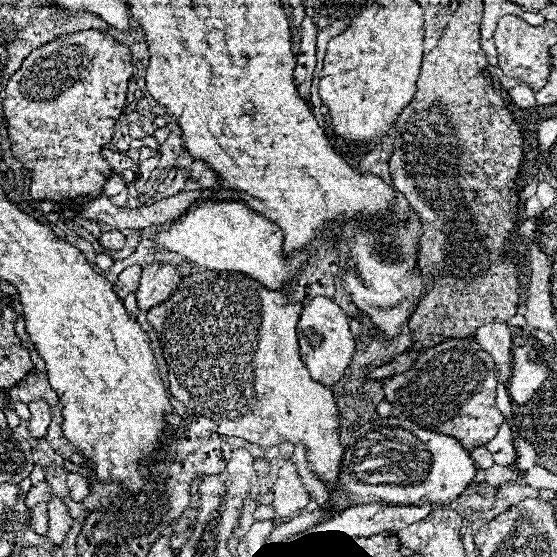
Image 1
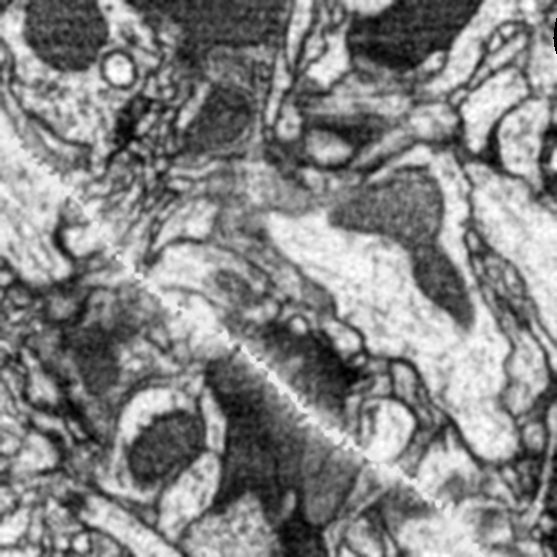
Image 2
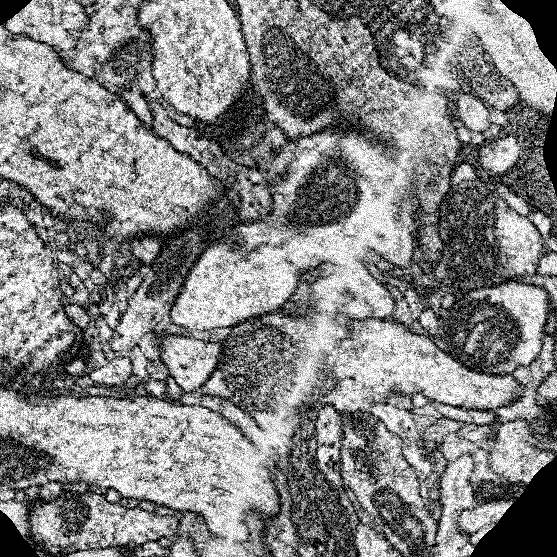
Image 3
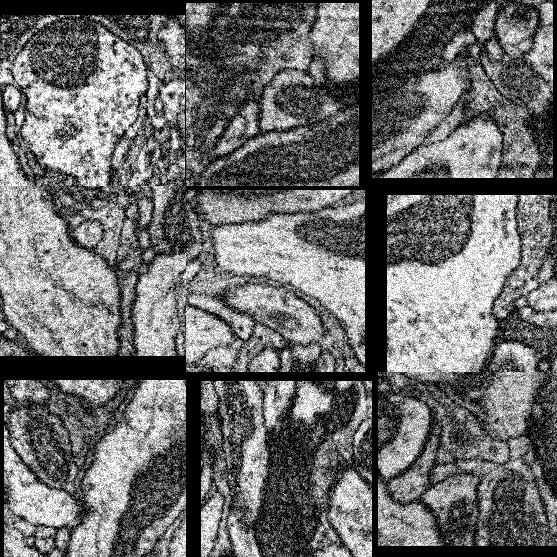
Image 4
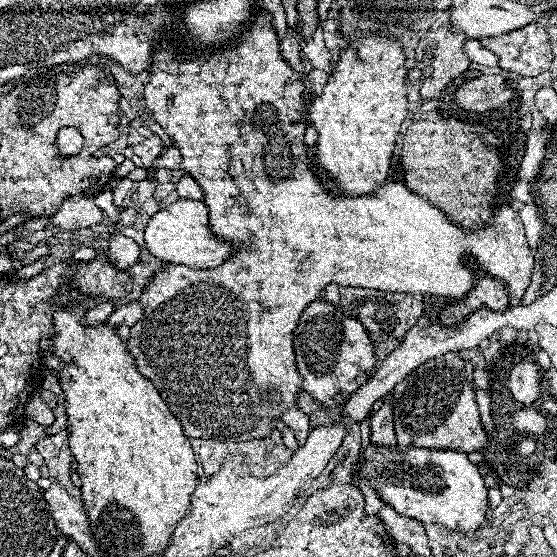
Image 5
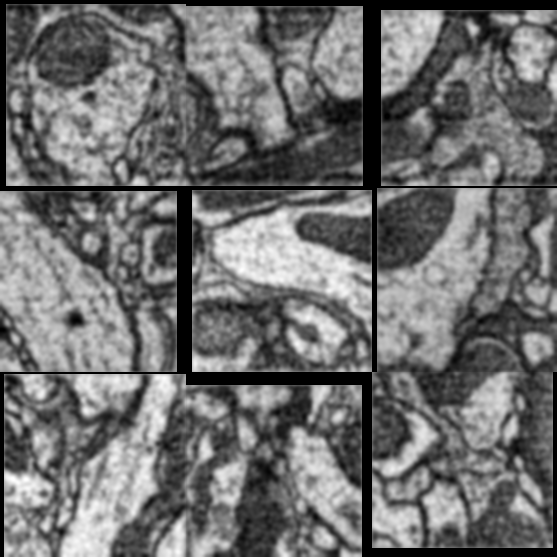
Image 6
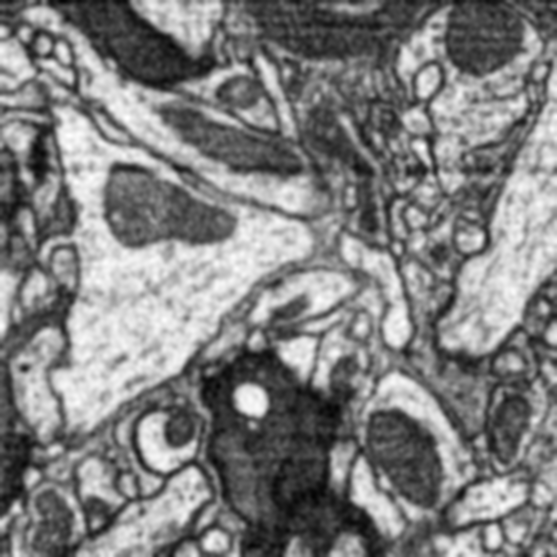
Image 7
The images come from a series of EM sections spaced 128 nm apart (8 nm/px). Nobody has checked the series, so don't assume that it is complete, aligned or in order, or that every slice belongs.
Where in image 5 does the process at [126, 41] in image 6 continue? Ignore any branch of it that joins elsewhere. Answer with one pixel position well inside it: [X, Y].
[29, 177]

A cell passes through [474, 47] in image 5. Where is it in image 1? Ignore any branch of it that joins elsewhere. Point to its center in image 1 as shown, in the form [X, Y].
[497, 5]

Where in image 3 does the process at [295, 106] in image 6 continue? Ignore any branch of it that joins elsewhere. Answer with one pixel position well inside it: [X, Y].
[133, 98]

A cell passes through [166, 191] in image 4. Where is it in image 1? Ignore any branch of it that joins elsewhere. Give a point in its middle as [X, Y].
[159, 281]

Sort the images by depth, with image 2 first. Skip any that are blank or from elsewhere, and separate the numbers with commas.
2, 7, 4, 6, 3, 1, 5

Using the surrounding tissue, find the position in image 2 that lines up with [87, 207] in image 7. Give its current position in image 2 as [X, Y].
[461, 200]

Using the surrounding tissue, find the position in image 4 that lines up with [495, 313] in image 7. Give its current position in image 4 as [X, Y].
[42, 304]

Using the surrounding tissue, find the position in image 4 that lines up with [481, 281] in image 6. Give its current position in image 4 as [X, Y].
[497, 294]

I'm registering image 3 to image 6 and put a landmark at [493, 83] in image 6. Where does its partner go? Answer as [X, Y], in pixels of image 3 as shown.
[290, 0]

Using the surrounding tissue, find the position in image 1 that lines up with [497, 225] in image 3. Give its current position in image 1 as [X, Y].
[481, 398]

